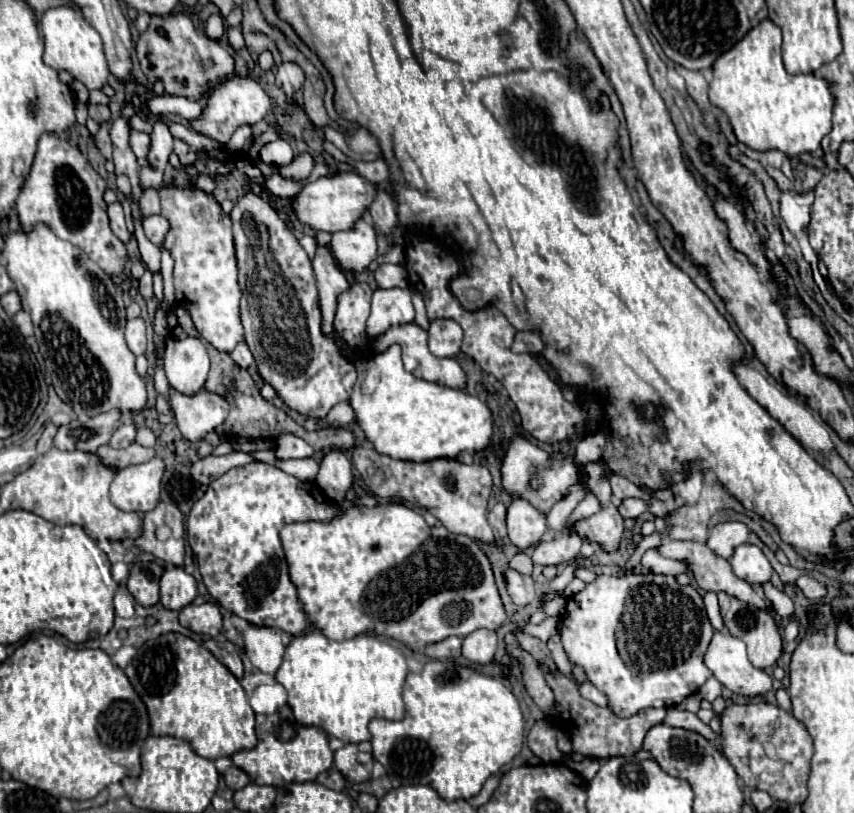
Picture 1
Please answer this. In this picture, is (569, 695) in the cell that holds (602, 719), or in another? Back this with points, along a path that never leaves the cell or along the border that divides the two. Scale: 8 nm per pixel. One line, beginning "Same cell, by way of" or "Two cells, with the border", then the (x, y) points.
Same cell, by way of (599, 710)

